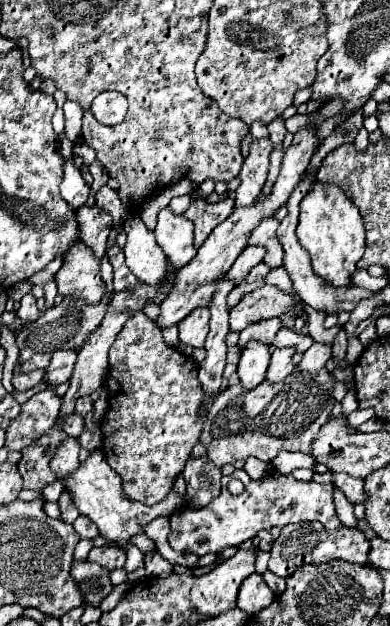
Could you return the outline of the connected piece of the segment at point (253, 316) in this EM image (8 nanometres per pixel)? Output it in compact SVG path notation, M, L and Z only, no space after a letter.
M261 286L259 290L241 298L237 306L229 312L229 330L241 332L251 322L259 322L263 318L283 316L287 312L303 311L303 302L295 294L287 294L277 286Z

